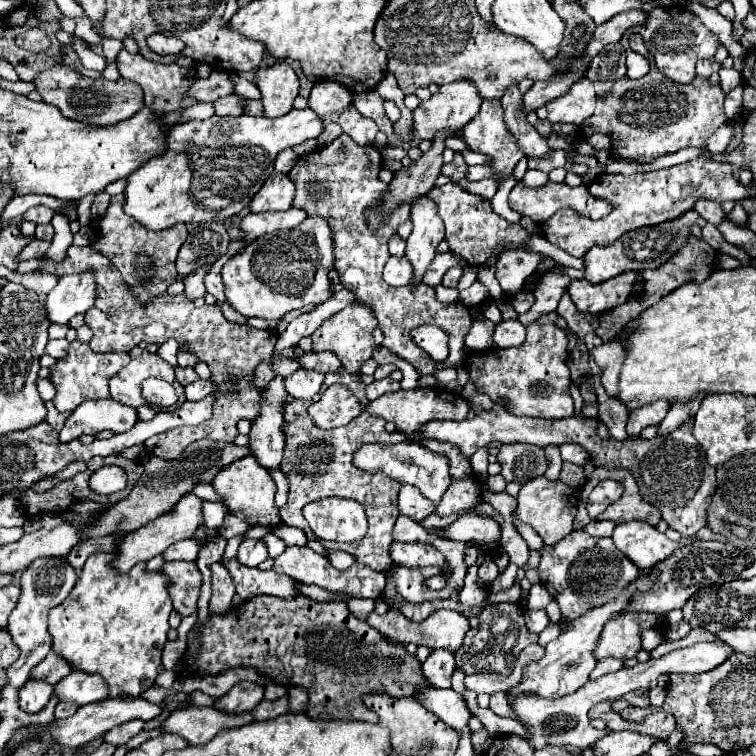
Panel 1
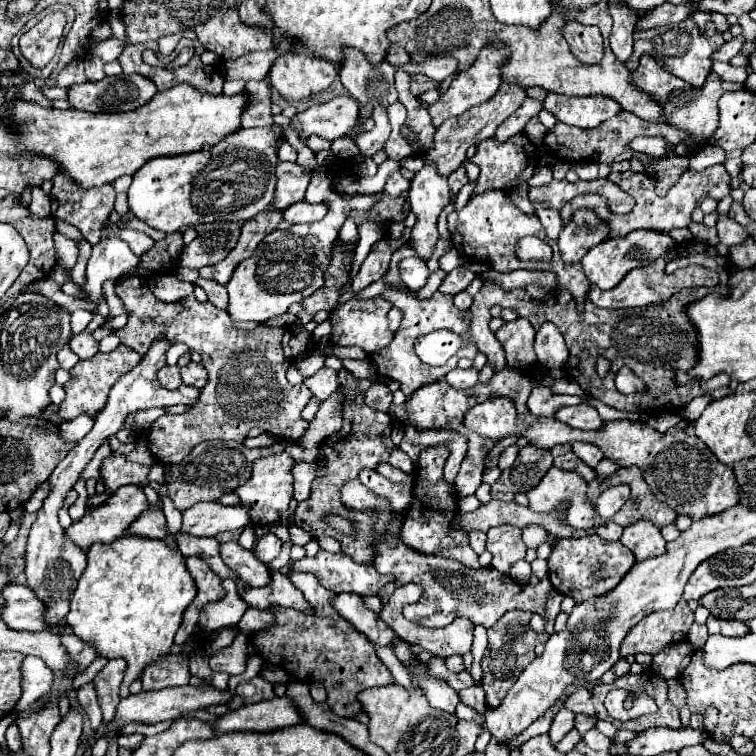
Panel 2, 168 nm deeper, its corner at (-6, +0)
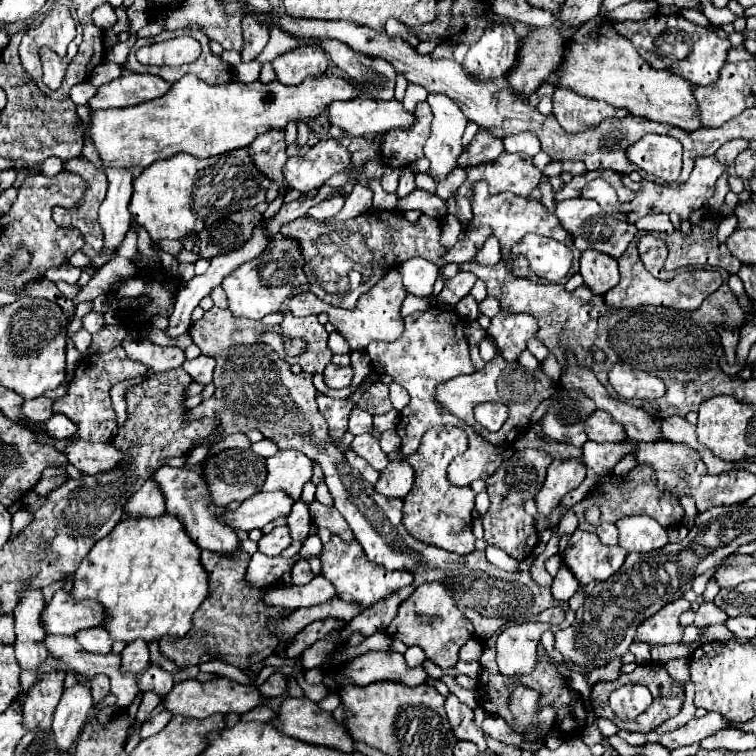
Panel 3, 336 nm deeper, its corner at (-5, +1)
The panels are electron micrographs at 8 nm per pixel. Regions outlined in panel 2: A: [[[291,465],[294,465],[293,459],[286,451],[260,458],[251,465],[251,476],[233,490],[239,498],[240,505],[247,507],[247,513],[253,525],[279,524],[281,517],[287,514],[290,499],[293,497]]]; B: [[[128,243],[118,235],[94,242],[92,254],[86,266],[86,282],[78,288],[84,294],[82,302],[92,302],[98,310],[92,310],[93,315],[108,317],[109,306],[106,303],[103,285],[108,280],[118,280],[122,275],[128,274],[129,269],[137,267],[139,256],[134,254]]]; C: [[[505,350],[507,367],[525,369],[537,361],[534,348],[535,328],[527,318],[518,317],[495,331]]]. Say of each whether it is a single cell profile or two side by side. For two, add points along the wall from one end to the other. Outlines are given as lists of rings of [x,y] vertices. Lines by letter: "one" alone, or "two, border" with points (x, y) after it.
A: one
B: one
C: one

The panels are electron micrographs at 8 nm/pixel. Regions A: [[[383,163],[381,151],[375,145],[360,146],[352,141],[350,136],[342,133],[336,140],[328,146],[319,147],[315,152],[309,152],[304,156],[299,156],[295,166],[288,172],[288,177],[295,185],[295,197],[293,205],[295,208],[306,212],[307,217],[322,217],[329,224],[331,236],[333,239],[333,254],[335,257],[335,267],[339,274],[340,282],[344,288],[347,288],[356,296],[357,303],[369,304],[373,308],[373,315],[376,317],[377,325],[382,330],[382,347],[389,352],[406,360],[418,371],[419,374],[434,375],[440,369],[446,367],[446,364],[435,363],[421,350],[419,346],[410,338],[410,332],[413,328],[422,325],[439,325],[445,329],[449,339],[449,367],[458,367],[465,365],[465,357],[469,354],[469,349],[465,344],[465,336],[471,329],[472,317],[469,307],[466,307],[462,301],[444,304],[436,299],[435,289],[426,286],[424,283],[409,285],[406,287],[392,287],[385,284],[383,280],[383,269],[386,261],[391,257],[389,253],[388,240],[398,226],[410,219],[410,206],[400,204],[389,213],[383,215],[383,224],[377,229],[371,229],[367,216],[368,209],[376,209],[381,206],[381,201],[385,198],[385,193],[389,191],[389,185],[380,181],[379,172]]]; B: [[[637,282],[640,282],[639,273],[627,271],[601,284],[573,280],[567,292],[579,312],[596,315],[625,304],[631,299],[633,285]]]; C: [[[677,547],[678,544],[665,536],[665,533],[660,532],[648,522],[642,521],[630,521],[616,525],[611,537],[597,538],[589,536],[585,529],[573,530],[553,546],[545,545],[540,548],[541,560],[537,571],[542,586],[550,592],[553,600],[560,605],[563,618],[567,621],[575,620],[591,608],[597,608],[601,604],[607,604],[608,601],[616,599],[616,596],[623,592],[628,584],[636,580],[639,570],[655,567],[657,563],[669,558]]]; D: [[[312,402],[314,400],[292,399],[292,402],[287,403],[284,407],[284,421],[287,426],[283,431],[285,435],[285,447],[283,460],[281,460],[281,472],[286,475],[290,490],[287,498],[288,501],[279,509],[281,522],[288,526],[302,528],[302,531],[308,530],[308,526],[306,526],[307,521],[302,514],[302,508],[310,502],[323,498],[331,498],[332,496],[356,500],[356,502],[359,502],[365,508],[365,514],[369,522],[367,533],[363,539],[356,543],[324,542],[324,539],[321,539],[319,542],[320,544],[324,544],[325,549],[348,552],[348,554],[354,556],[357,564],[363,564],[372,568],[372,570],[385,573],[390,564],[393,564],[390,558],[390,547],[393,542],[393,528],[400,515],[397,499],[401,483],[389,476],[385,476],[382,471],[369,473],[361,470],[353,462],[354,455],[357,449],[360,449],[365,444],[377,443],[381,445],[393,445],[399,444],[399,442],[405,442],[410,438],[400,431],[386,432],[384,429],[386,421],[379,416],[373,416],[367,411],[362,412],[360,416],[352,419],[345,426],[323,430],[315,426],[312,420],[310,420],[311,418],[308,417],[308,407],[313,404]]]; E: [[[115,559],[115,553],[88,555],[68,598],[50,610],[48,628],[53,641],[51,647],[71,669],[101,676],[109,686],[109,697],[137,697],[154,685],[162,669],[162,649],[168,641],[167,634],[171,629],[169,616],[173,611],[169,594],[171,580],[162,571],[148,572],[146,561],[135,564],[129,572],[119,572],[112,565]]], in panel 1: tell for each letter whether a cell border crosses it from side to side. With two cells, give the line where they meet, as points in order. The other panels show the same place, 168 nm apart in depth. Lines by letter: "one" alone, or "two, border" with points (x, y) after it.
A: one
B: one
C: two, border (611, 536), (613, 543), (639, 569)
D: one
E: one

